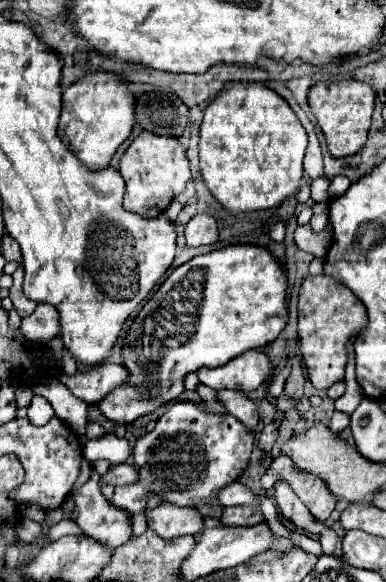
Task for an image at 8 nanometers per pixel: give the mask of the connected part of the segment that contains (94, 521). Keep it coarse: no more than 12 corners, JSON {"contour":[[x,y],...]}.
{"contour":[[99,473],[71,498],[83,534],[117,548],[131,538],[131,514],[113,508]]}

